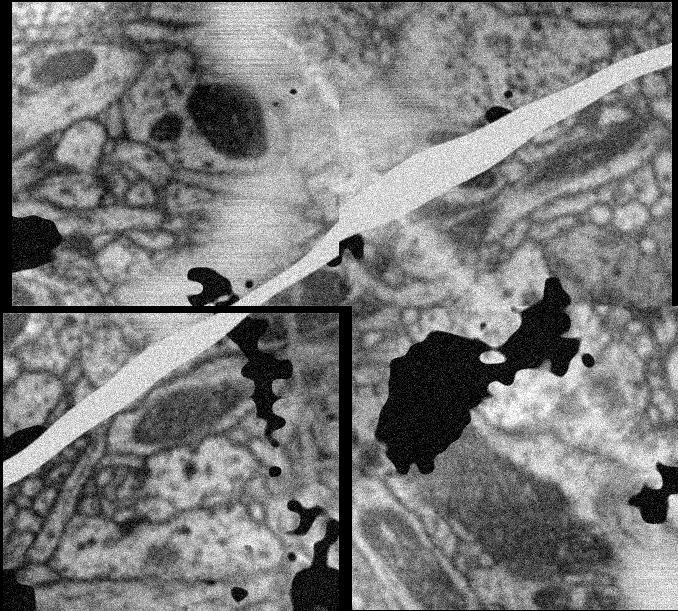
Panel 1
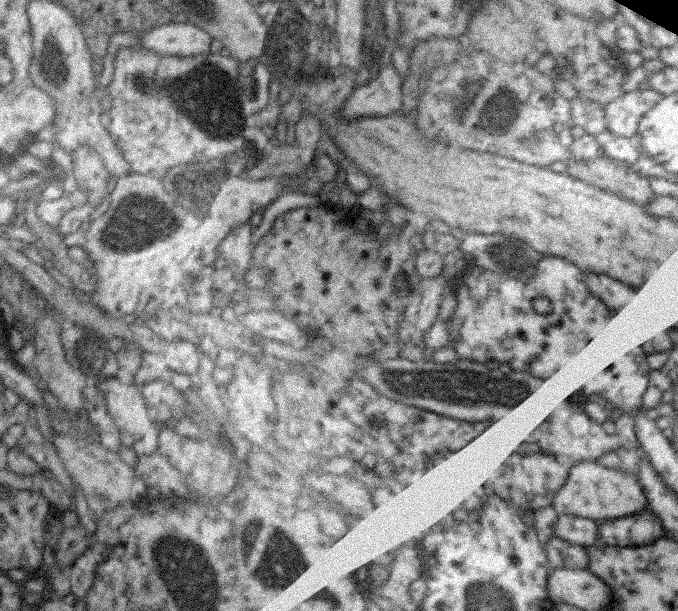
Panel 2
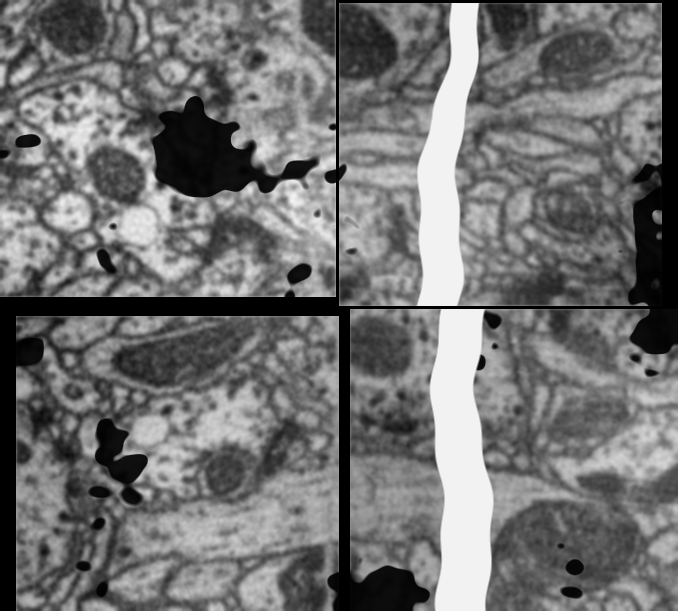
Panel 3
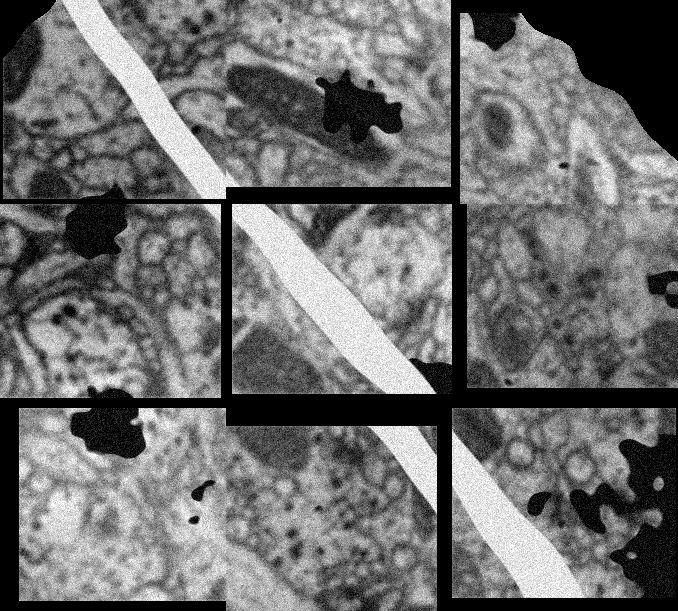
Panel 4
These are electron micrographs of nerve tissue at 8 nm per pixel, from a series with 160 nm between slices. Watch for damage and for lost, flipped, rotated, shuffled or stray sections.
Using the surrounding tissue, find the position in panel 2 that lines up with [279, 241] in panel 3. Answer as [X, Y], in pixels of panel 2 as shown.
[355, 414]

